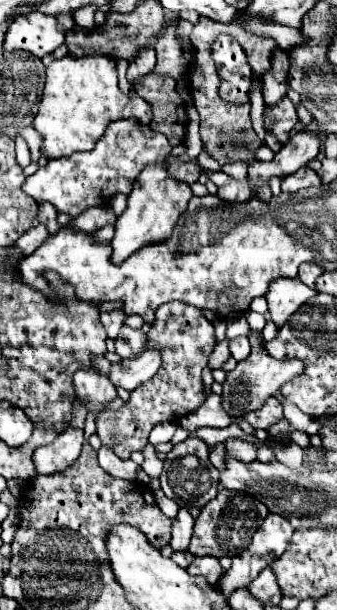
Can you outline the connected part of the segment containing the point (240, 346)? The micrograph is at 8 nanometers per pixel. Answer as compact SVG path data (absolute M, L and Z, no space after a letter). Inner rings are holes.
M236 337L228 345L230 345L230 355L236 361L244 361L250 355L250 341L248 341L248 337Z

